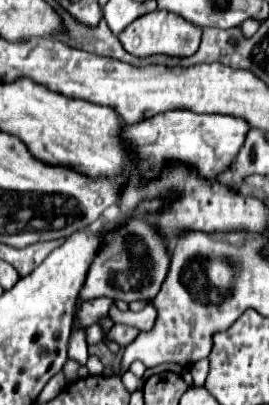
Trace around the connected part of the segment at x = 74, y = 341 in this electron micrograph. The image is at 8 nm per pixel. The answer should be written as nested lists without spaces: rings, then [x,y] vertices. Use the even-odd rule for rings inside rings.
[[[77,330],[69,338],[69,360],[75,360],[77,364],[87,364],[87,344],[85,344],[85,330]]]

